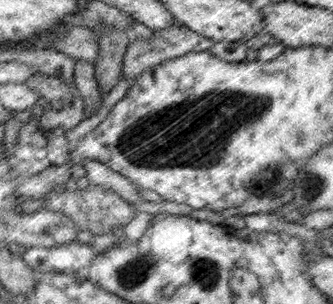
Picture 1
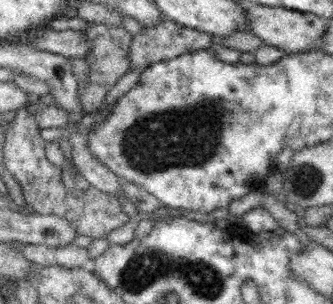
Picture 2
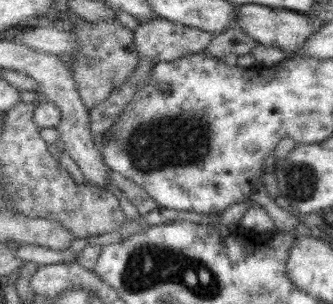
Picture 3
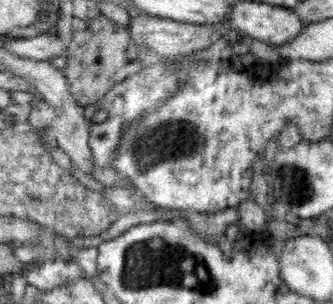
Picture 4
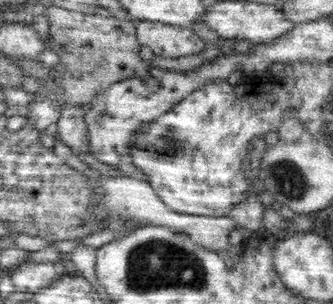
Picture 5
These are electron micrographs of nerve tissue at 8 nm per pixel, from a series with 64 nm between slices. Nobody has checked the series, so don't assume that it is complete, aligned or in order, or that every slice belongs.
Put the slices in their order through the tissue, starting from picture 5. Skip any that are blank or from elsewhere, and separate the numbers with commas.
5, 4, 3, 2, 1

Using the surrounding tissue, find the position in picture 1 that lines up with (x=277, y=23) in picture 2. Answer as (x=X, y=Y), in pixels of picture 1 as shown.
(x=283, y=18)

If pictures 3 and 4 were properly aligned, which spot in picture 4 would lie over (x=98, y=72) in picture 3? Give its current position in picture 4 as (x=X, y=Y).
(x=95, y=75)

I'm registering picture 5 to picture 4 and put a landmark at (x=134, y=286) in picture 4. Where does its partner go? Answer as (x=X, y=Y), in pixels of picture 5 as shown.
(x=136, y=289)

